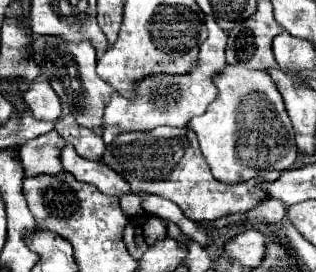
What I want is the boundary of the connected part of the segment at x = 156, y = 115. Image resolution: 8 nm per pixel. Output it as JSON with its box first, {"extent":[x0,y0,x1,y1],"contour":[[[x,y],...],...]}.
{"extent":[103,17,227,147],"contour":[[[207,17],[207,29],[209,37],[199,49],[197,67],[193,67],[187,75],[155,75],[147,77],[137,83],[135,99],[125,99],[121,95],[113,95],[111,103],[105,107],[105,129],[103,129],[103,141],[109,147],[113,139],[121,133],[131,131],[153,131],[159,125],[167,127],[187,127],[187,123],[201,115],[207,105],[215,99],[217,89],[213,83],[213,76],[224,70],[226,66],[225,50],[227,45],[227,33],[217,25],[213,17]]]}

